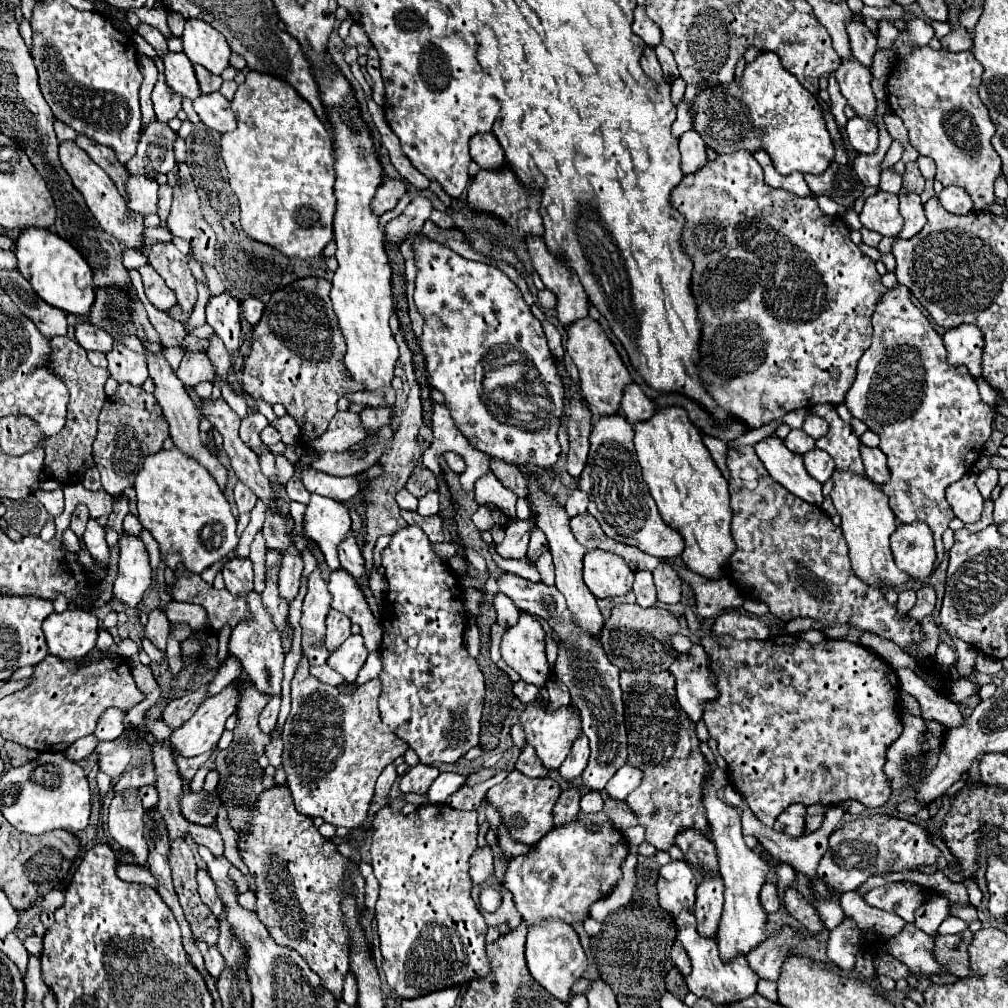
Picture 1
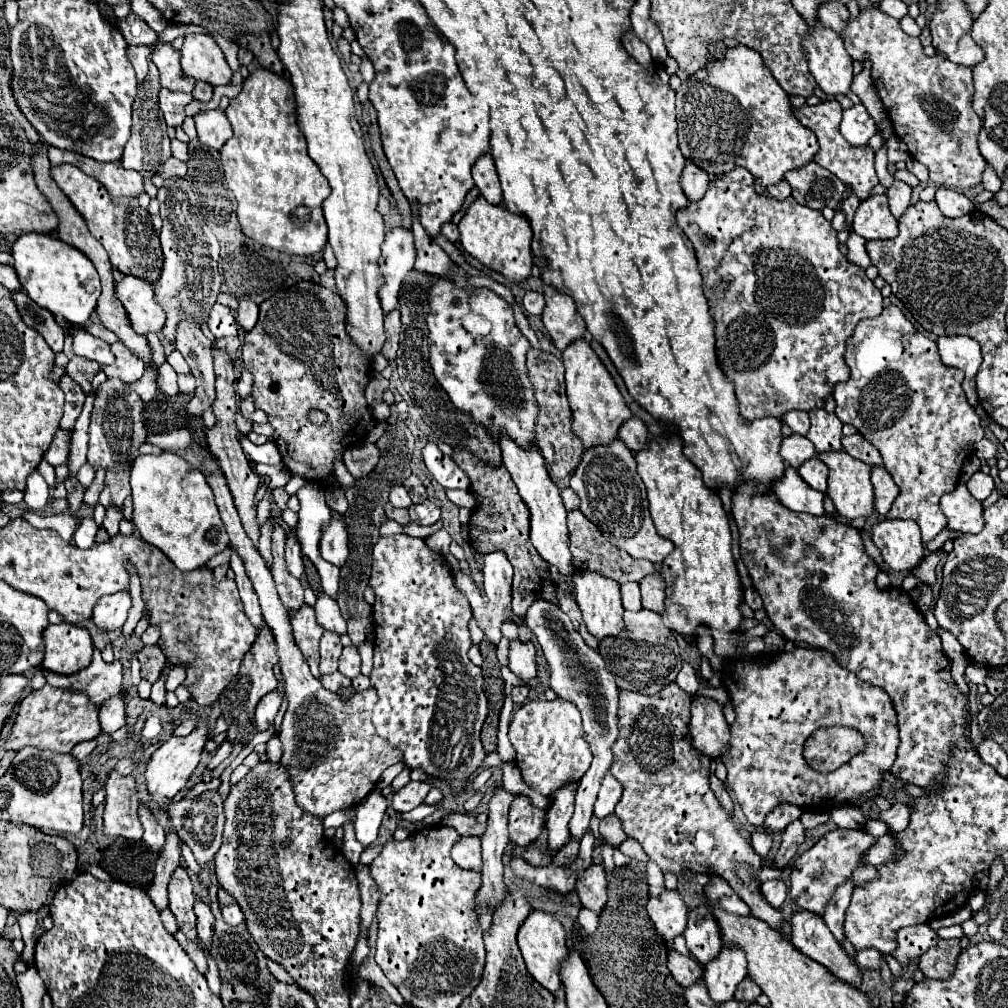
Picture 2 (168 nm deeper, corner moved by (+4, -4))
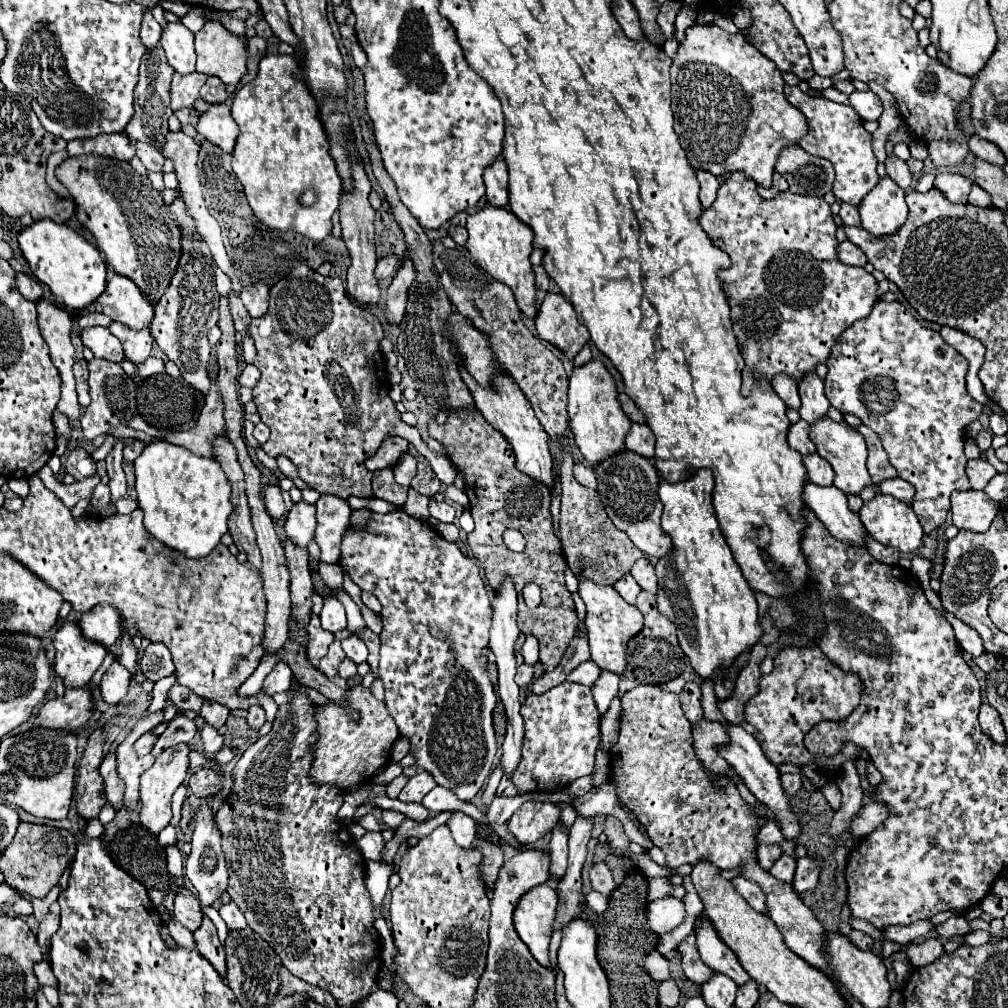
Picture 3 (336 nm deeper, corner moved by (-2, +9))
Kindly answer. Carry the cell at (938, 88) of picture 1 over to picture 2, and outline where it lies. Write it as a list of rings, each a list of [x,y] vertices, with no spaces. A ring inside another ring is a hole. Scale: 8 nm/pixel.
[[[876,6],[872,10],[860,10],[860,16],[854,20],[850,18],[848,28],[844,30],[844,44],[848,54],[854,60],[864,62],[866,56],[872,62],[872,80],[880,94],[880,100],[886,106],[888,118],[894,126],[898,138],[908,146],[912,158],[922,162],[930,170],[930,180],[936,186],[946,188],[974,188],[982,184],[982,172],[986,168],[986,160],[978,150],[978,134],[982,130],[982,118],[972,108],[972,70],[968,66],[958,66],[948,58],[926,56],[918,38],[908,36],[896,18],[886,16]]]

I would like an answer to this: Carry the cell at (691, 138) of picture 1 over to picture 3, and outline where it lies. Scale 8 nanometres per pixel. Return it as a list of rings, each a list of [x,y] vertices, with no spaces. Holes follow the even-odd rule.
[[[696,171],[696,179],[700,183],[700,203],[704,209],[708,209],[712,205],[712,201],[716,199],[716,191],[718,191],[720,183],[708,171]]]

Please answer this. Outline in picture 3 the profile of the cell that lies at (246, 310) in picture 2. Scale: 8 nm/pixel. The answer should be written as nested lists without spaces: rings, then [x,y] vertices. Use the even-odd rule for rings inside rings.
[[[254,283],[250,287],[244,287],[240,299],[242,299],[244,307],[248,309],[250,317],[262,317],[266,313],[268,295],[270,295],[270,289],[264,283]]]

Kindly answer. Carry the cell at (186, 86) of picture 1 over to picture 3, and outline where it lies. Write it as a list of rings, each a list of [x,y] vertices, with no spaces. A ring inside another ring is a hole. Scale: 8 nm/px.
[[[168,23],[162,31],[160,39],[168,63],[176,69],[176,73],[194,73],[196,67],[196,51],[194,51],[194,33],[178,23]]]

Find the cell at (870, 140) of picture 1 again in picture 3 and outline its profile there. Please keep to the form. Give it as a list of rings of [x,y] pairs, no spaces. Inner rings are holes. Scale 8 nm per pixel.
[[[854,91],[850,95],[850,105],[862,121],[878,121],[882,115],[882,101],[872,91]]]

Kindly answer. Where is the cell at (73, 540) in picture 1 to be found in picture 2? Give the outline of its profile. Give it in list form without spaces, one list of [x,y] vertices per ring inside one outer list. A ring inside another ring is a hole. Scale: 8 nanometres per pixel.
[[[28,512],[24,516],[24,520],[28,520],[34,528],[42,528],[42,530],[56,530],[60,534],[62,540],[72,542],[72,536],[76,532],[76,516],[62,512],[62,514],[38,514],[38,512]]]

